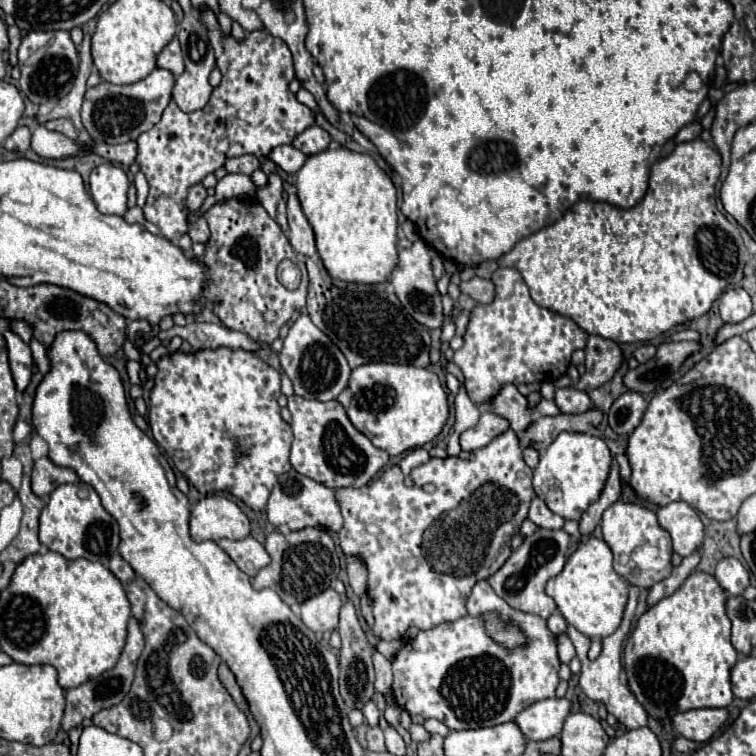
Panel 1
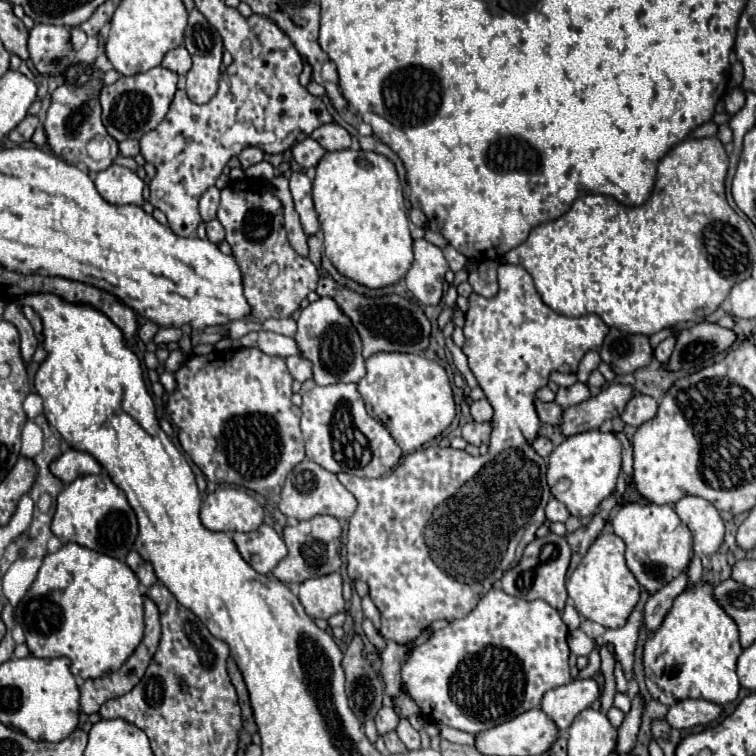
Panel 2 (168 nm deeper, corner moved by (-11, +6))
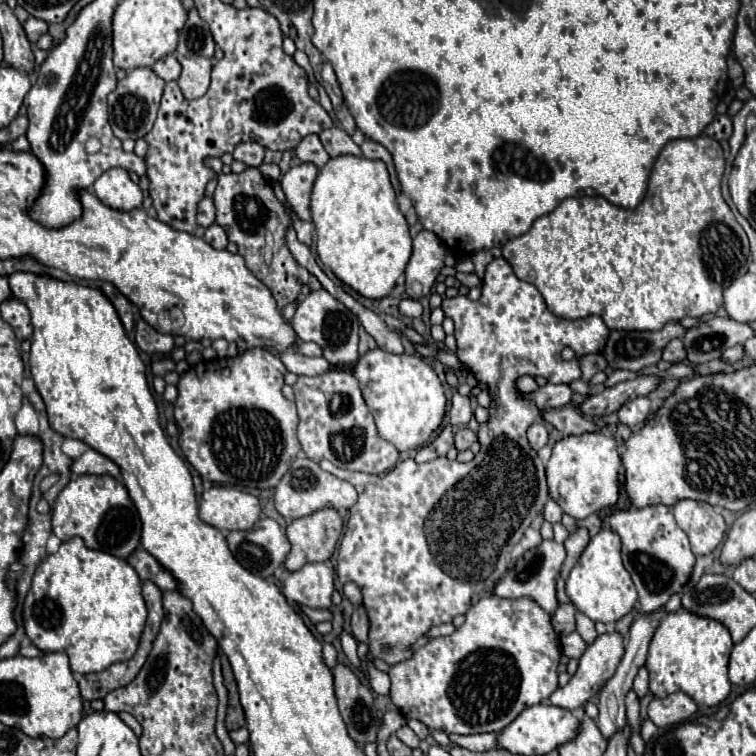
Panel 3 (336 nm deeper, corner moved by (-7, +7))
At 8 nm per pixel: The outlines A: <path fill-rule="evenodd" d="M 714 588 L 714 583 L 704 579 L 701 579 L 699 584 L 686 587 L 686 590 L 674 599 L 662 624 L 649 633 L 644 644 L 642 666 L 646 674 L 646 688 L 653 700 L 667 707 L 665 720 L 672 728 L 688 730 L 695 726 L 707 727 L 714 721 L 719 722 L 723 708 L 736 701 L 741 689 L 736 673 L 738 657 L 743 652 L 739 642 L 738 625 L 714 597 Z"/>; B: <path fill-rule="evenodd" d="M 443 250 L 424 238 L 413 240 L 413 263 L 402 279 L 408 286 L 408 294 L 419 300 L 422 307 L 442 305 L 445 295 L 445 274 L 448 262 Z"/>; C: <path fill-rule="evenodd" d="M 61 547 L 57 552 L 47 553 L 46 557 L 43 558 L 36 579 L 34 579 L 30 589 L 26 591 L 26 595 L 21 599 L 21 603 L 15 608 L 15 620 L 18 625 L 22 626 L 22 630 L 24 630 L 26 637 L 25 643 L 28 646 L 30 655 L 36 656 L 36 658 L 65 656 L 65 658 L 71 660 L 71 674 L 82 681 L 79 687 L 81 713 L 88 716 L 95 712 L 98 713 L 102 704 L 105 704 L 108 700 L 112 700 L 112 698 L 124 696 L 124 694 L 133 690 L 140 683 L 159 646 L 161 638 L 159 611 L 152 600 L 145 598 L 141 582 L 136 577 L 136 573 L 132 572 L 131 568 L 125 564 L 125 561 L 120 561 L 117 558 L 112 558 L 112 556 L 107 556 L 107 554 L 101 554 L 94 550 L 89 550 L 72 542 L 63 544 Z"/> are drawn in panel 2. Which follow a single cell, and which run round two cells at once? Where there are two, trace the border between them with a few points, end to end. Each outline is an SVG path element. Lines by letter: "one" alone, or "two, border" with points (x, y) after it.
A: two, border (723, 707), (708, 699), (686, 698), (681, 699), (667, 709)
B: one
C: two, border (144, 597), (142, 603), (144, 631), (139, 643), (117, 669), (82, 681)

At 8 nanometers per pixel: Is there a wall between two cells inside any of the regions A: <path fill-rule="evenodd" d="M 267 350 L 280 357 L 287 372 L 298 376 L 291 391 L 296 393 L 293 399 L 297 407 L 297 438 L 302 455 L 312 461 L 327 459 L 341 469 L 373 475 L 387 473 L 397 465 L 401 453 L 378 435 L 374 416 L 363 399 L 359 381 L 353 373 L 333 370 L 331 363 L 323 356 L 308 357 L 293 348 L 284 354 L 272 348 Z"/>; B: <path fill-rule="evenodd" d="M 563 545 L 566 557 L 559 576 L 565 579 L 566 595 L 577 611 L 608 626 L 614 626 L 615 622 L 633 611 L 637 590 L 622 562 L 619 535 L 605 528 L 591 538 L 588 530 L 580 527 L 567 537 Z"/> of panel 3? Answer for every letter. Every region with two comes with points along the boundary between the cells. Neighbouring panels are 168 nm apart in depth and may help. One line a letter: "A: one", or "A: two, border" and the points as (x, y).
A: two, border (332, 369), (322, 374), (298, 376)
B: two, border (590, 537), (577, 559), (565, 580)

